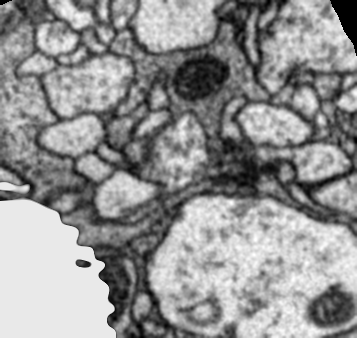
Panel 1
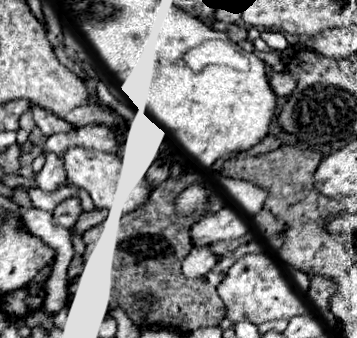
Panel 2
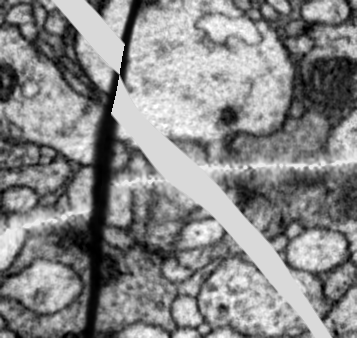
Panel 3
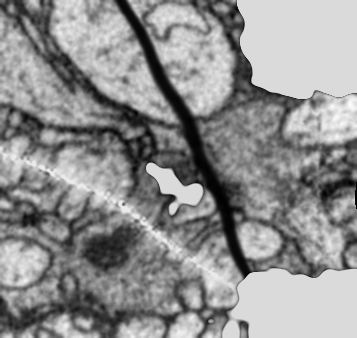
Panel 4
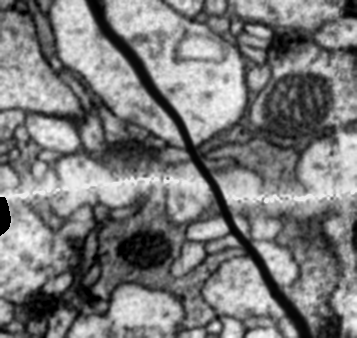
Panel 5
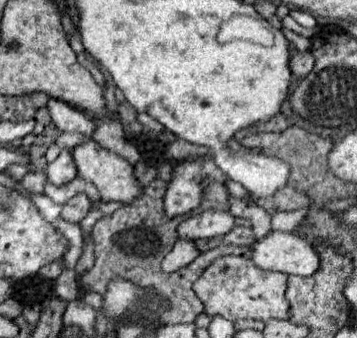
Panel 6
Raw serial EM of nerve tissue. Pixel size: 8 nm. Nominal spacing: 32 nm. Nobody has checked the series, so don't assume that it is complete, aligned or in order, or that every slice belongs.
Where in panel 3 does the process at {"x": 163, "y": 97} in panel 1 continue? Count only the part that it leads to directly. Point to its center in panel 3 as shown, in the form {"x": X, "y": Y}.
{"x": 172, "y": 271}

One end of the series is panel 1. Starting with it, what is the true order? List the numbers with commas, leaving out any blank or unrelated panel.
1, 5, 6, 2, 4, 3

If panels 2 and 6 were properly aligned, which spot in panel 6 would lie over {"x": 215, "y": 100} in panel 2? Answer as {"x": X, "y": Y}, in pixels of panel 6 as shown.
{"x": 238, "y": 75}

